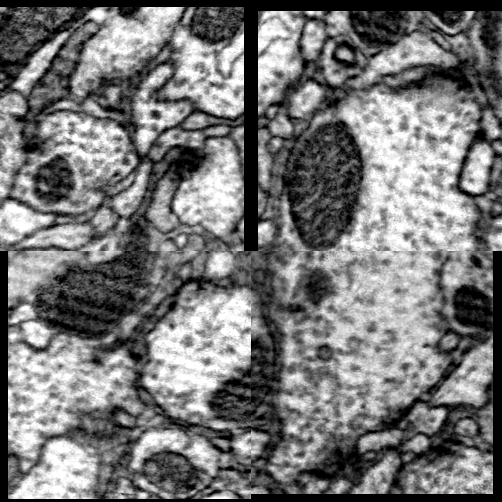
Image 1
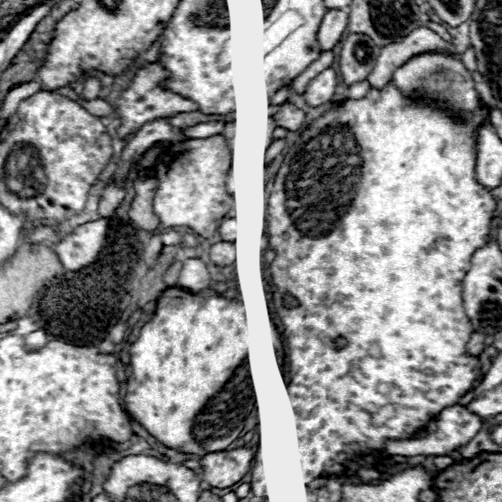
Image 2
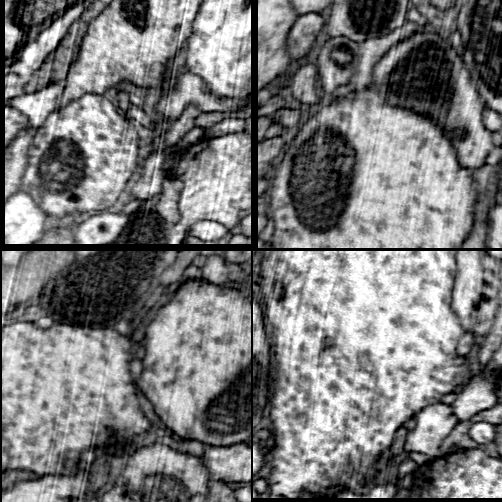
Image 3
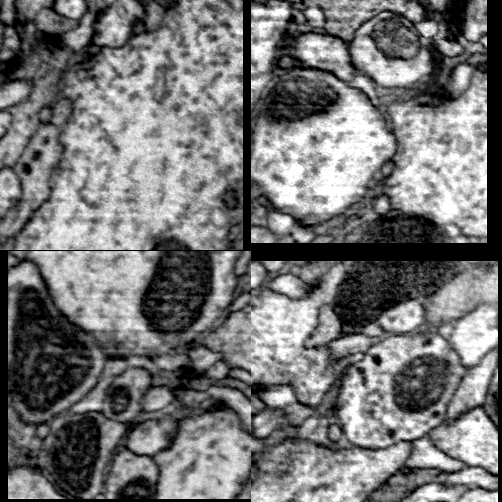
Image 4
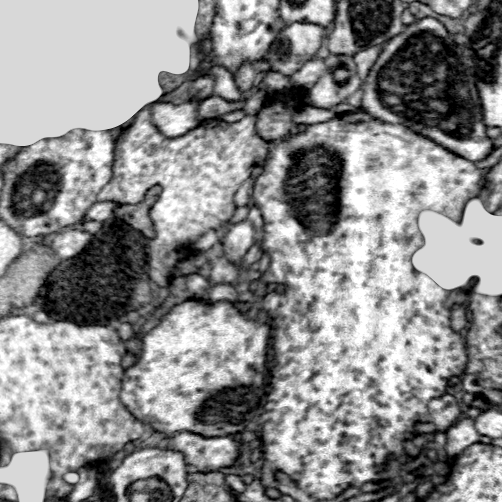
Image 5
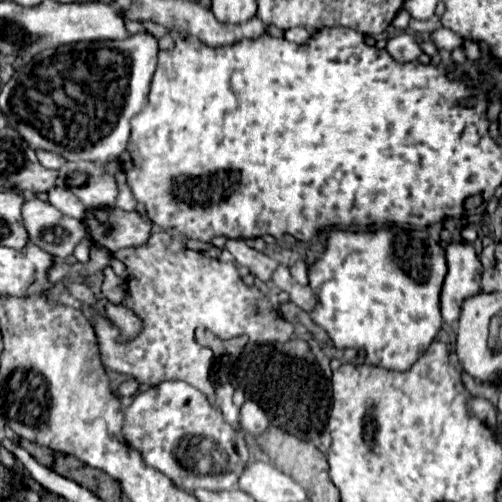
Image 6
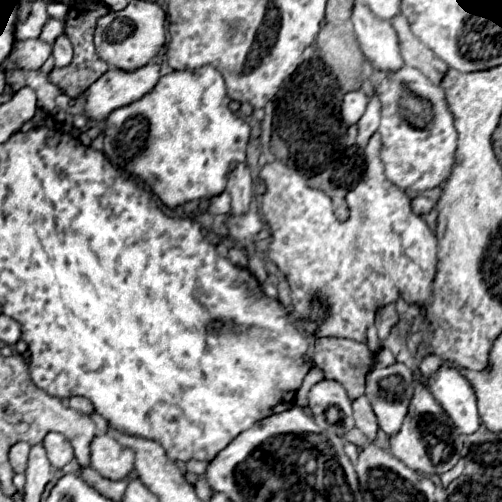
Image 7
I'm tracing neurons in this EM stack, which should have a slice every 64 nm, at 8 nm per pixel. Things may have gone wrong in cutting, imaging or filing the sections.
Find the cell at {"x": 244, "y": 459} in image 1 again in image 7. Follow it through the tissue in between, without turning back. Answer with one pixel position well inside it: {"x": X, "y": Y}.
{"x": 112, "y": 89}

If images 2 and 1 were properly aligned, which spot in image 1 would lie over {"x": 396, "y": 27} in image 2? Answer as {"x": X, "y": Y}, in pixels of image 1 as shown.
{"x": 383, "y": 34}

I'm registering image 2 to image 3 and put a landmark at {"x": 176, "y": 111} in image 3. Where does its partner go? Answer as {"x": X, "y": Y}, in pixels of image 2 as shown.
{"x": 151, "y": 107}

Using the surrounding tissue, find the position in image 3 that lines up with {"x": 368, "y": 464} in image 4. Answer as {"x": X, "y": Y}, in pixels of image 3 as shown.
{"x": 87, "y": 84}

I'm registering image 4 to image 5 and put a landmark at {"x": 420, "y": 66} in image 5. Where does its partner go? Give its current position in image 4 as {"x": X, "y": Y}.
{"x": 47, "y": 382}

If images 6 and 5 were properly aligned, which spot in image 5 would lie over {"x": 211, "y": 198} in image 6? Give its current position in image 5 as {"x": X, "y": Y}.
{"x": 304, "y": 202}

